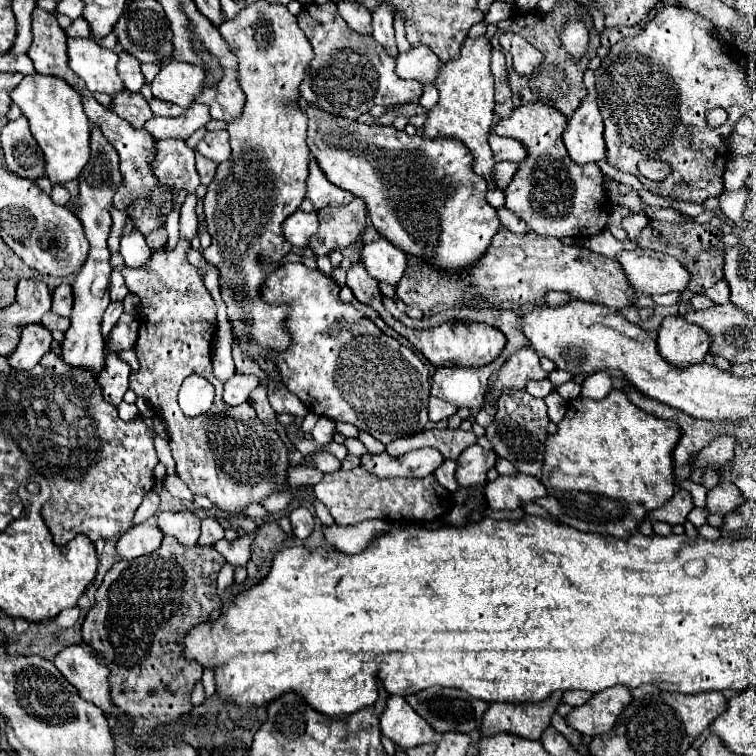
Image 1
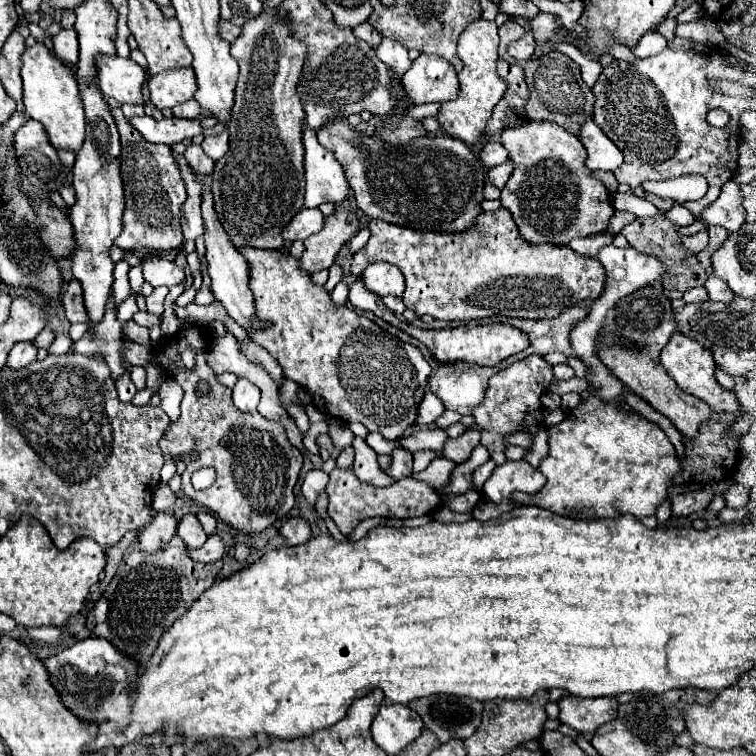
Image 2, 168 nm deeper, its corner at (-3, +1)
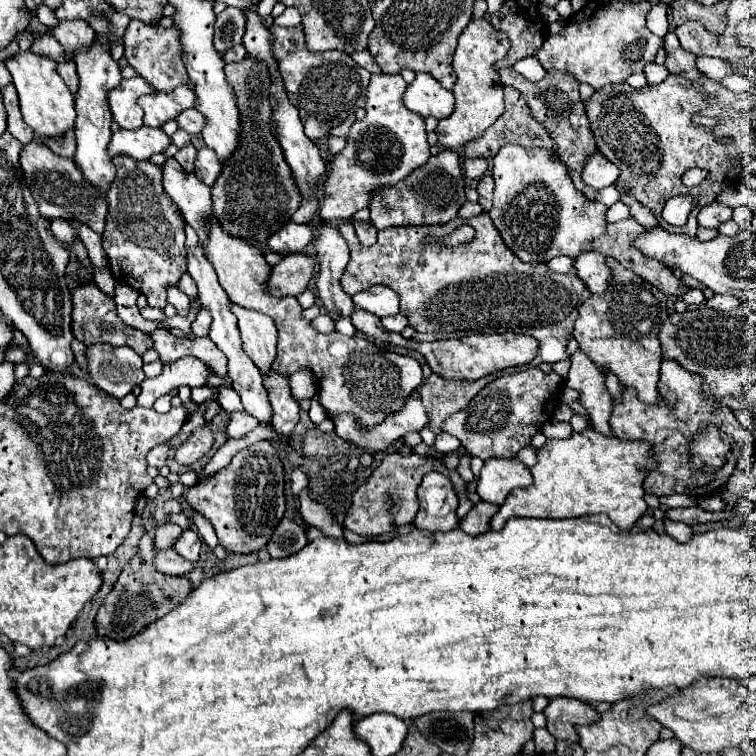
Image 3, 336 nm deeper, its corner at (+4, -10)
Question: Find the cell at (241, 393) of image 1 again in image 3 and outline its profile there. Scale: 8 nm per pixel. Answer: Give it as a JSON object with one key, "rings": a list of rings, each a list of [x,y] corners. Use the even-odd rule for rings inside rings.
{"rings":[[[232,412],[230,424],[228,424],[228,438],[242,438],[248,432],[252,432],[260,422],[254,420],[254,416],[246,412]]]}

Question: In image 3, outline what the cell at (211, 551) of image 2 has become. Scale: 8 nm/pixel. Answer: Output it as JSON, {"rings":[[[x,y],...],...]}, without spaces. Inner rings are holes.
{"rings":[[[170,548],[170,550],[156,550],[154,566],[156,566],[156,570],[162,572],[162,574],[182,576],[182,574],[190,572],[196,564],[194,564],[194,562],[186,562],[186,560],[182,560],[182,556],[178,556],[178,554]]]}

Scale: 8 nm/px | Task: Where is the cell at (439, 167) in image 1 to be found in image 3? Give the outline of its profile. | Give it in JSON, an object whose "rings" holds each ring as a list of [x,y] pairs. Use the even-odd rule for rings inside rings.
{"rings":[[[444,150],[436,156],[430,156],[430,160],[414,172],[414,176],[400,182],[396,188],[384,188],[376,192],[370,200],[370,222],[378,230],[410,224],[446,224],[458,214],[458,208],[464,202],[464,174],[458,154]]]}

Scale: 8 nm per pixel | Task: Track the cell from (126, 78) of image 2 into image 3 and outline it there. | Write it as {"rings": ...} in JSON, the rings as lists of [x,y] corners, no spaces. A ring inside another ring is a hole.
{"rings":[[[140,76],[130,80],[122,80],[118,88],[110,90],[108,102],[114,116],[114,122],[126,130],[138,130],[142,126],[142,108],[138,106],[138,98],[154,92],[154,88]]]}

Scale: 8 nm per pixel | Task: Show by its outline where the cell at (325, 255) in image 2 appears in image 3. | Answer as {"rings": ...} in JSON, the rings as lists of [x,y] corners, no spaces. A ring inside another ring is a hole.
{"rings":[[[286,254],[276,266],[272,266],[268,278],[268,292],[272,296],[298,296],[308,288],[308,280],[314,274],[314,258],[306,254]]]}

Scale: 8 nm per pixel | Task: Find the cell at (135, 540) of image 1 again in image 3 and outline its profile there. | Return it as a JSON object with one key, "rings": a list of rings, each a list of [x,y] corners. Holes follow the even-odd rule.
{"rings":[[[164,522],[156,528],[156,538],[154,538],[154,546],[156,548],[172,548],[174,542],[178,540],[178,536],[182,534],[182,528],[172,524],[172,522]]]}

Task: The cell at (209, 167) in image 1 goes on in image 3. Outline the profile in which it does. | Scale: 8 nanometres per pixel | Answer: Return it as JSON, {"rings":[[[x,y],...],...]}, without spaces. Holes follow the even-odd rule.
{"rings":[[[188,142],[186,146],[182,146],[182,148],[178,150],[178,154],[176,154],[174,158],[182,164],[182,168],[184,168],[186,172],[192,172],[192,170],[194,170],[194,158],[196,158],[196,152],[198,152],[198,150]]]}

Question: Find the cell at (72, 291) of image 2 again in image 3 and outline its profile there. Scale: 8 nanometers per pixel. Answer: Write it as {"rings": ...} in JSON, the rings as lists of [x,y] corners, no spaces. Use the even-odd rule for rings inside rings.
{"rings":[[[86,284],[86,286],[78,286],[72,292],[72,330],[74,336],[90,346],[90,344],[98,344],[98,342],[108,342],[112,346],[130,346],[136,354],[144,354],[146,350],[150,350],[154,346],[152,338],[146,332],[140,332],[128,324],[124,324],[120,320],[120,316],[116,314],[116,302],[112,296],[106,296],[96,284]]]}

